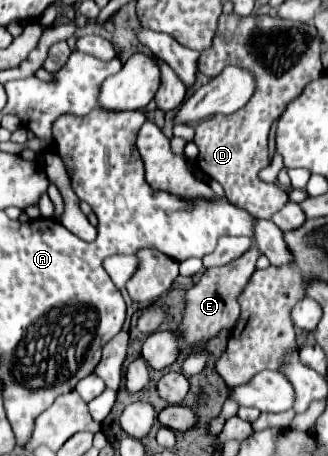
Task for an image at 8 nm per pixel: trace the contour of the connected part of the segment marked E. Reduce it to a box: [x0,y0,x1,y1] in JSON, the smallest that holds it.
[179,244,261,346]

